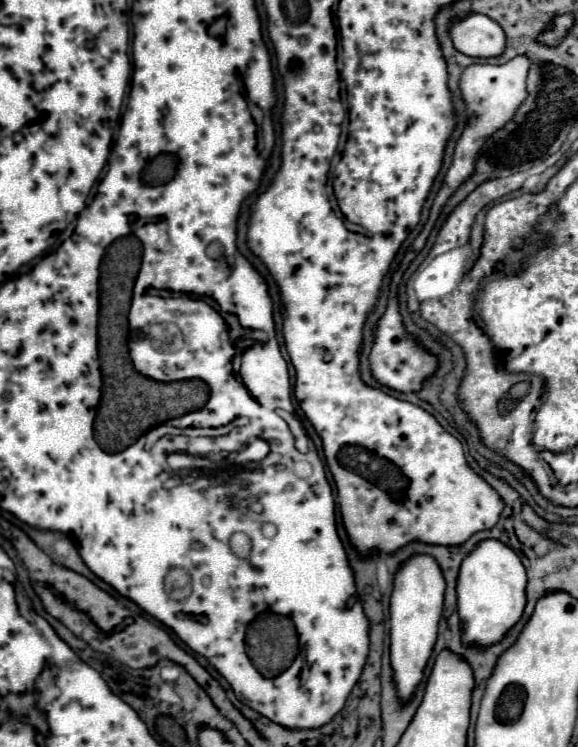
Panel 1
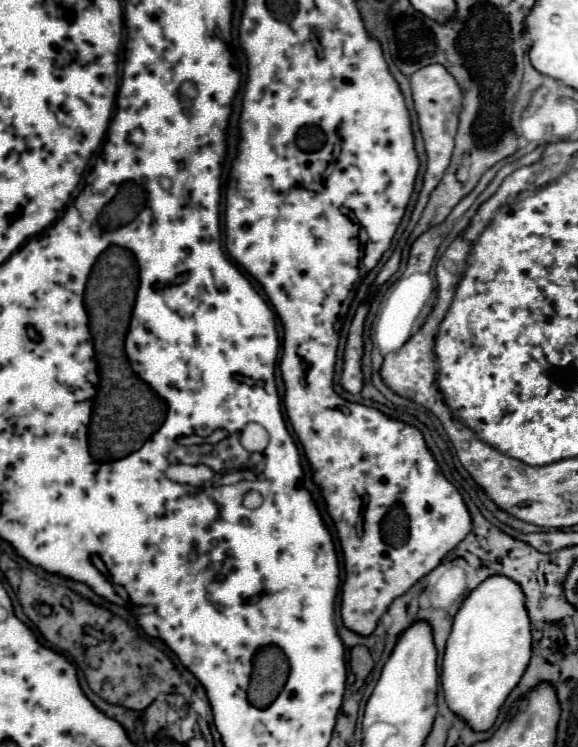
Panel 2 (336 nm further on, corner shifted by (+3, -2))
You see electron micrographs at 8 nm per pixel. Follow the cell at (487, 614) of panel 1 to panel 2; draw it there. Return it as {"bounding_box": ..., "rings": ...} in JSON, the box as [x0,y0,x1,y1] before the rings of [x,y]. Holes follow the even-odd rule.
{"bounding_box":[442,575,530,731],"rings":[[[496,575],[488,577],[466,597],[454,619],[452,633],[446,643],[446,655],[442,661],[442,689],[450,711],[458,719],[466,721],[472,731],[488,731],[496,723],[504,701],[520,683],[530,663],[530,645],[530,619],[528,613],[524,613],[524,593],[520,593],[520,585],[508,581],[508,577]]]}

